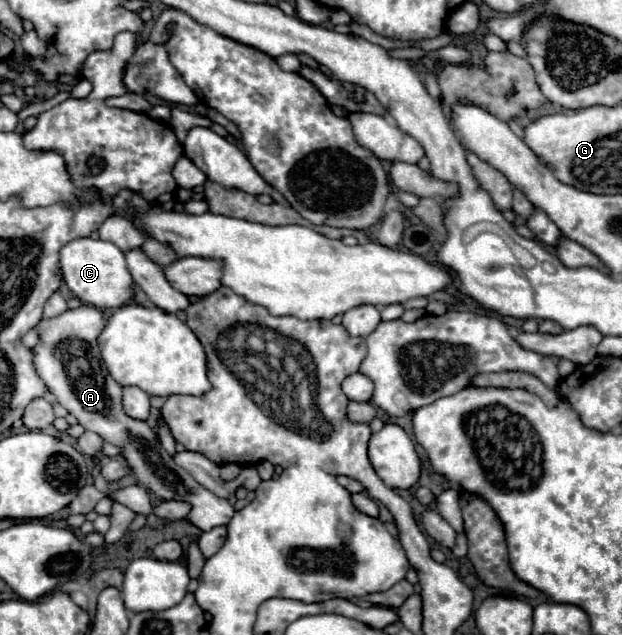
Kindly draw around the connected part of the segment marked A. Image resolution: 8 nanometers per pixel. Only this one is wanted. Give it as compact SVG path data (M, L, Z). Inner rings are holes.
M80 305L78 309L64 311L58 317L42 319L36 325L38 343L34 347L32 361L38 377L46 383L48 391L56 395L58 403L70 415L74 415L84 429L94 431L104 441L110 441L124 449L124 457L140 483L144 483L164 501L186 501L190 505L186 519L192 525L202 531L210 531L216 525L228 525L234 515L234 507L228 503L228 499L216 497L212 491L202 487L186 469L178 467L172 455L162 449L146 421L136 421L122 411L122 387L110 377L98 351L96 339L102 329L104 317L92 305Z

